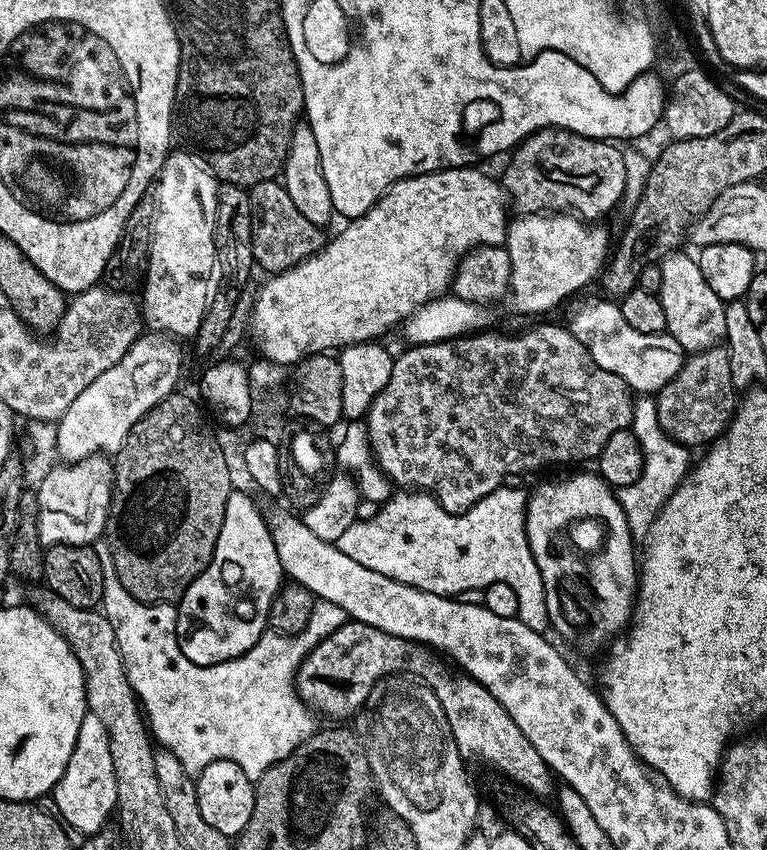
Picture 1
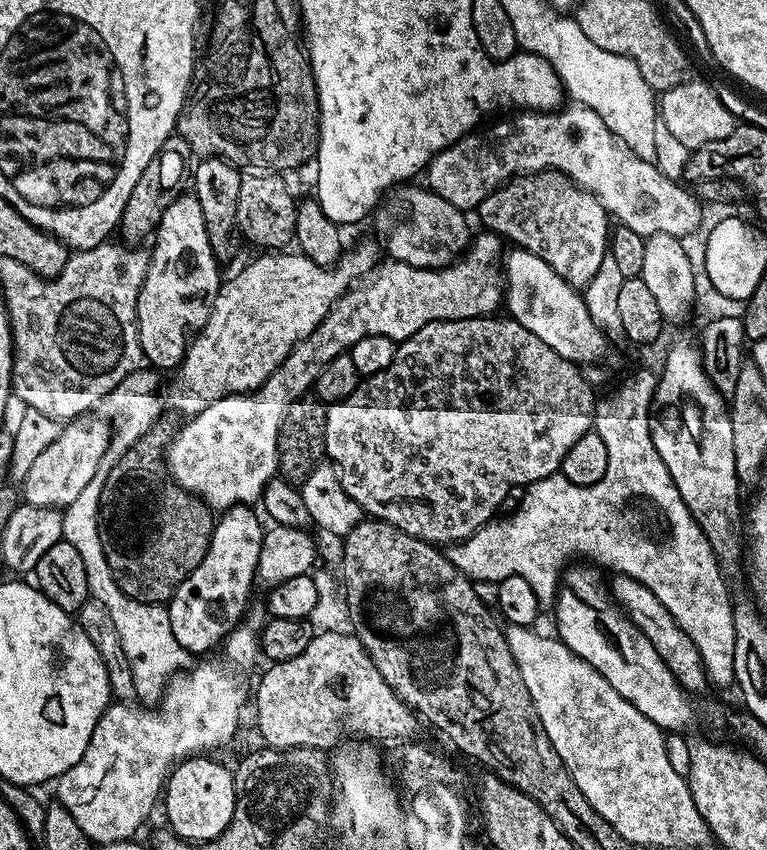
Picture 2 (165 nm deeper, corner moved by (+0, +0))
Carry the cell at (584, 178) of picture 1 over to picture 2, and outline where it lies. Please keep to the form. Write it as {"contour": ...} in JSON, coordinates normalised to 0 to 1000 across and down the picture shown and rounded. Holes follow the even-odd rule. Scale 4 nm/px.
{"contour":[[[684,202],[669,207],[661,216],[652,218],[627,238],[623,253],[635,272],[647,274],[658,284],[669,282],[666,286],[671,291],[683,292],[691,299],[701,299],[701,304],[707,304],[717,318],[726,320],[752,341],[764,339],[778,321],[785,304],[795,296],[795,252],[774,228],[755,221],[742,207],[734,207],[730,202]]]}

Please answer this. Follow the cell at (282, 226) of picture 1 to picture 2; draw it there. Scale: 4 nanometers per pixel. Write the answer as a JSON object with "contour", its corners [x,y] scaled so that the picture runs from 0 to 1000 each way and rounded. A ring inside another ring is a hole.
{"contour":[[[347,198],[314,201],[308,262],[314,279],[335,282],[344,294],[370,294],[385,284],[387,233],[381,232],[366,204]]]}

